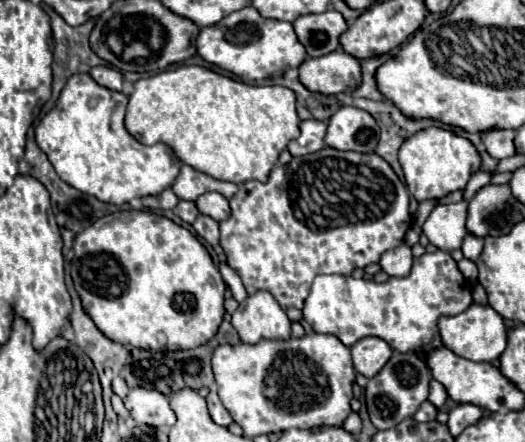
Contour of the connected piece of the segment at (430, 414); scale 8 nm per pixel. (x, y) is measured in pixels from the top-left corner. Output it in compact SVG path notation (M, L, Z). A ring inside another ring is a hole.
M424 401L424 403L420 405L420 409L416 411L414 419L416 419L416 421L434 421L434 419L436 419L436 407L434 407L430 401Z

